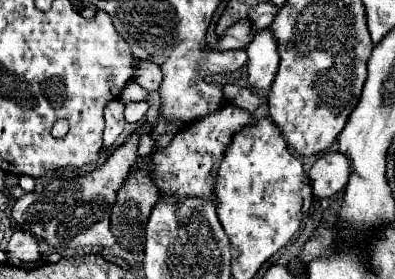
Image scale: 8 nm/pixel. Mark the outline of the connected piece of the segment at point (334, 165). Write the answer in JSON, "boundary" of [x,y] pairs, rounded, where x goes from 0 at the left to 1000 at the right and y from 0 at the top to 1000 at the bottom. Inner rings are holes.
{"boundary":[[[823,548],[787,599],[787,670],[803,706],[838,706],[858,692],[884,649],[884,577],[868,548]]]}

